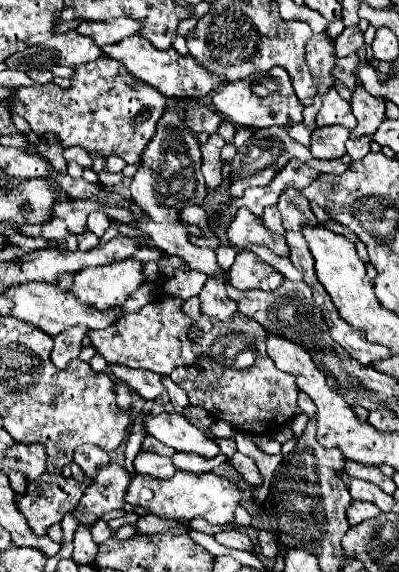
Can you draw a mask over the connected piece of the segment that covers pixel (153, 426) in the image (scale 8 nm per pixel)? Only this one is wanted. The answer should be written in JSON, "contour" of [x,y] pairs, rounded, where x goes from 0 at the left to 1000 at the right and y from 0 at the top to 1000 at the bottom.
{"contour":[[[406,720],[396,727],[361,724],[356,734],[366,759],[396,766],[416,780],[456,790],[491,790],[511,801],[536,801],[546,794],[546,776],[491,745],[471,741],[456,724],[441,720]]]}

